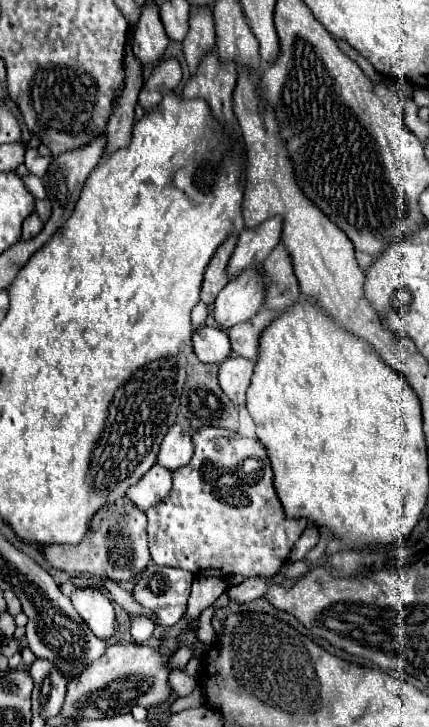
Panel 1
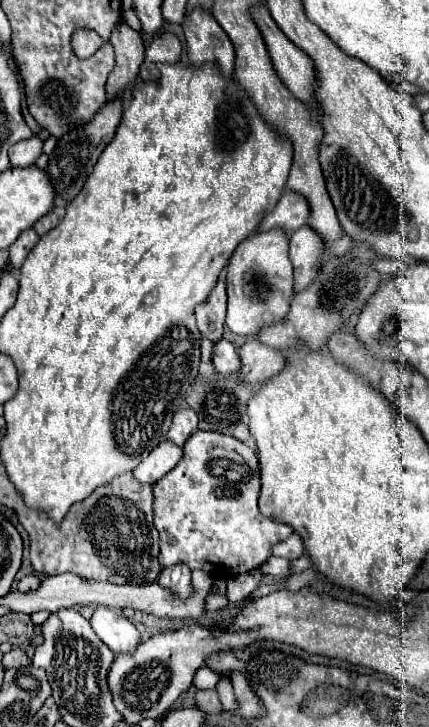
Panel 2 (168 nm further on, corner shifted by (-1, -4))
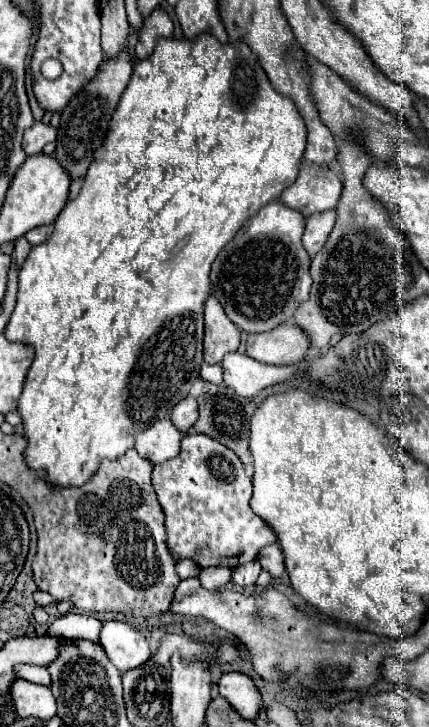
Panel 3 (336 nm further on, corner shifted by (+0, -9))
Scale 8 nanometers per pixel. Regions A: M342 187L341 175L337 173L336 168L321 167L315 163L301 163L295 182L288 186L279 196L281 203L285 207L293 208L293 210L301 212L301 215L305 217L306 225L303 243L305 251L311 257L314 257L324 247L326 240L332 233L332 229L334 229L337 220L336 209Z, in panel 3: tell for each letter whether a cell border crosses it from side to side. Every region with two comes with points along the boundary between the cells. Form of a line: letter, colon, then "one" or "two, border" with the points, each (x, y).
A: two, border (335, 210), (325, 210), (313, 214), (306, 219)

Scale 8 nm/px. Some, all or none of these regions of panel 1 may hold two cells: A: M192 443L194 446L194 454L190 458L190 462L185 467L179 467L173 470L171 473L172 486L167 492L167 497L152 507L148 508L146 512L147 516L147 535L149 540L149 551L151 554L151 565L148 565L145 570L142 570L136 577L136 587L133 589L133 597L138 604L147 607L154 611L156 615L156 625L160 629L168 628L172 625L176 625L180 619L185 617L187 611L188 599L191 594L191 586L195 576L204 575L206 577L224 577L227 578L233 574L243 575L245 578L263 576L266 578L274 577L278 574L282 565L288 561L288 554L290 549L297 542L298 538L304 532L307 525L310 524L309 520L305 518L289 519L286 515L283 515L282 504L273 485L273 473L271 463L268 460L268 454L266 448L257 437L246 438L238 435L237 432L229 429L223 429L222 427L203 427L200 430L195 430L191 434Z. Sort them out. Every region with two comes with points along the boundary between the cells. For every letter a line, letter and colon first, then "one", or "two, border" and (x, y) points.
A: two, border (152, 562), (182, 567), (190, 570), (195, 575)

